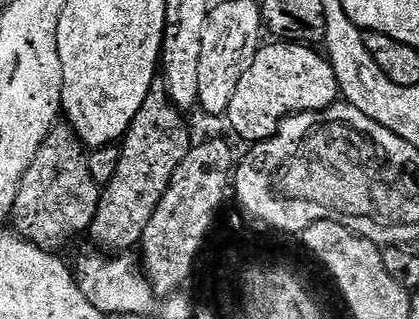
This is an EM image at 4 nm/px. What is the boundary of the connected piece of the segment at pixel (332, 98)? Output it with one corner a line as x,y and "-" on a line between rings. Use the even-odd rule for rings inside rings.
283,40
269,43
269,46
268,43
261,45
254,56
254,64
250,64
246,76
238,80
226,115
233,132
245,138
248,144
261,142
275,134
281,122
290,115
325,110
327,106
337,105
341,97
334,68
319,49

